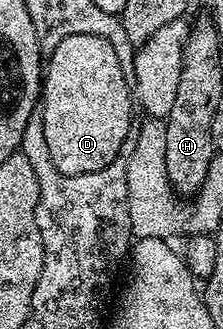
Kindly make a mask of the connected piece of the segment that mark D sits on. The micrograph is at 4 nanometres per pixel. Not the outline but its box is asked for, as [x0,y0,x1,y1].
[39,33,133,175]

